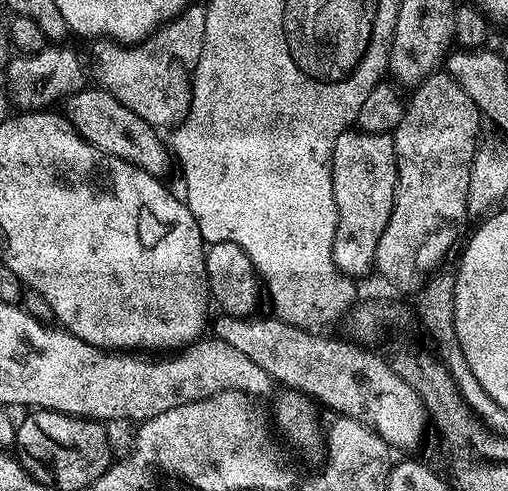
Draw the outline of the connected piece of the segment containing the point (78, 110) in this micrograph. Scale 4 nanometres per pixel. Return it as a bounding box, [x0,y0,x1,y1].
[63,87,173,179]

